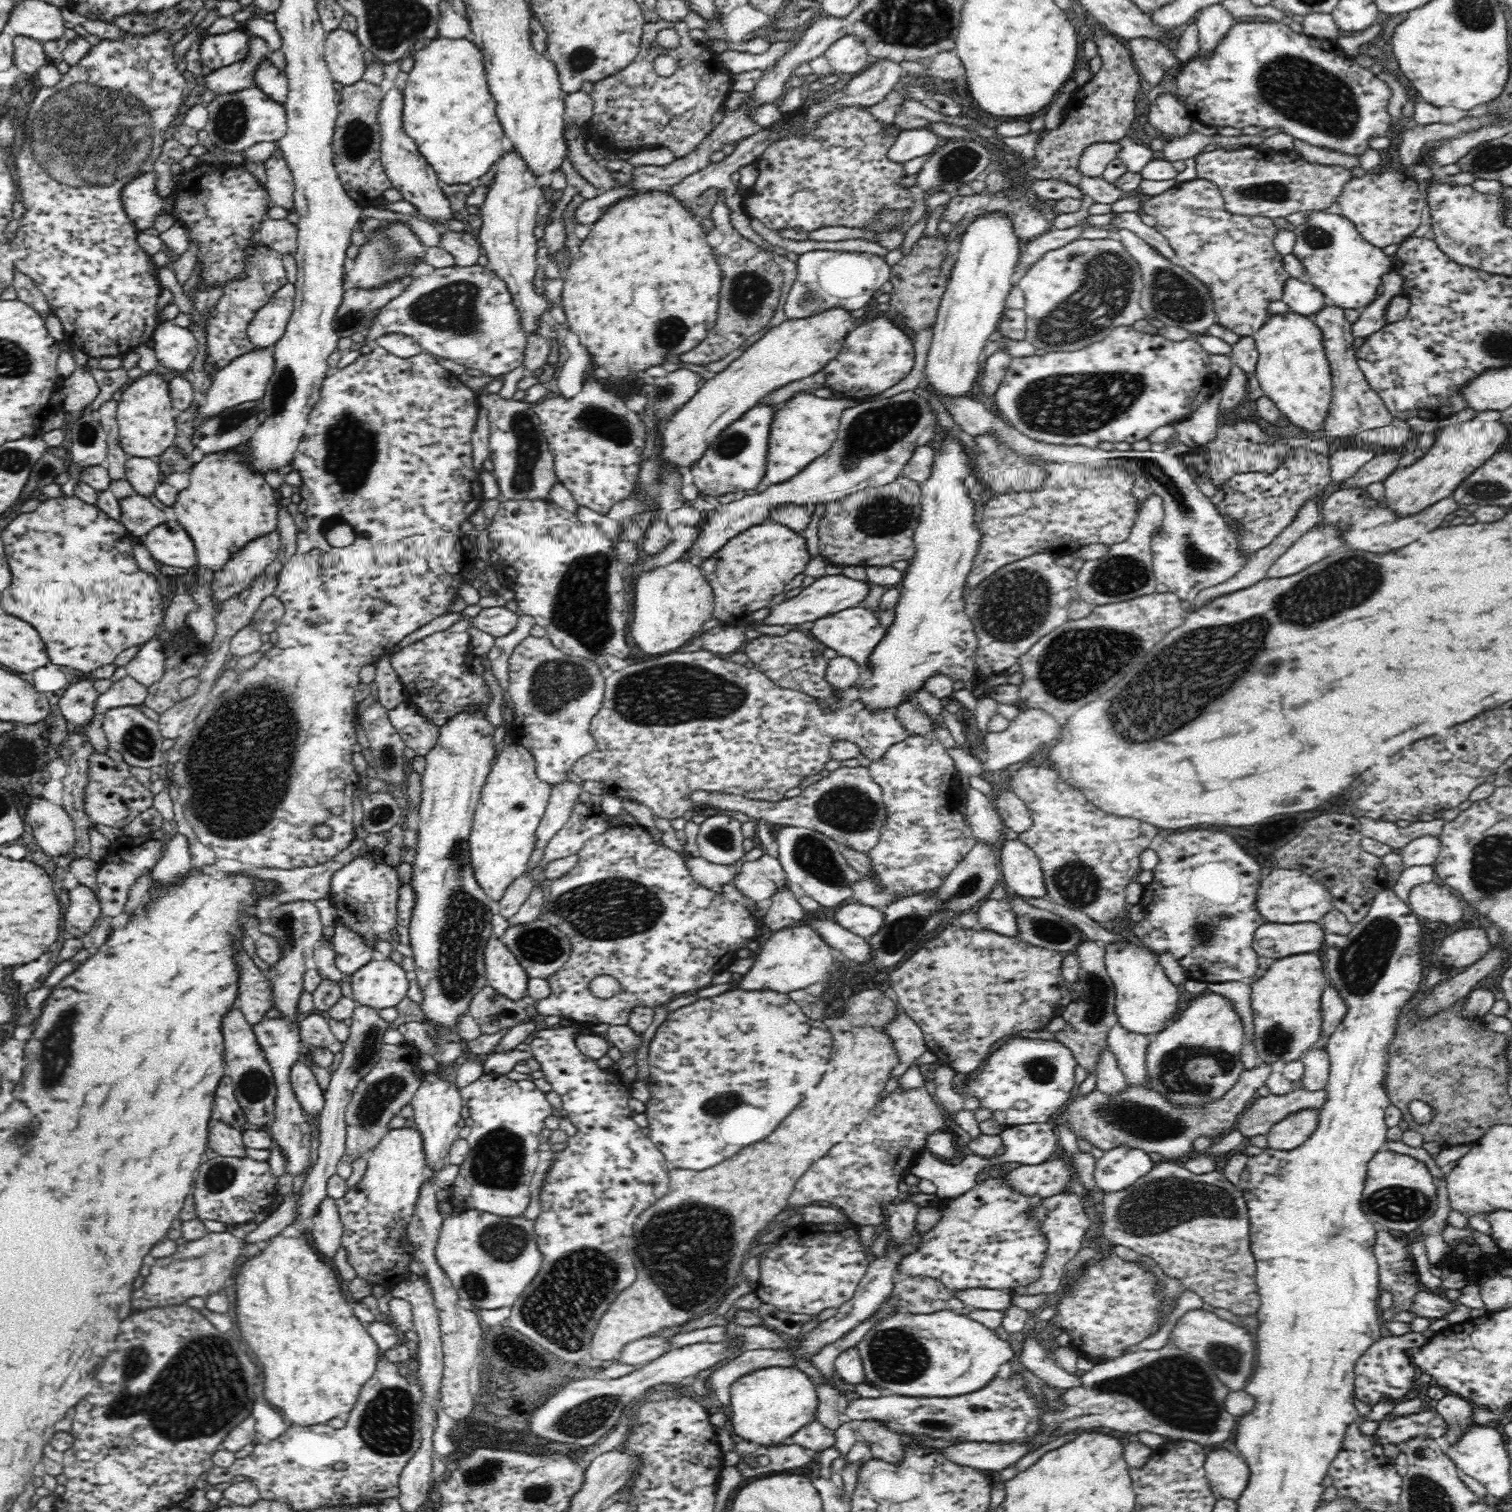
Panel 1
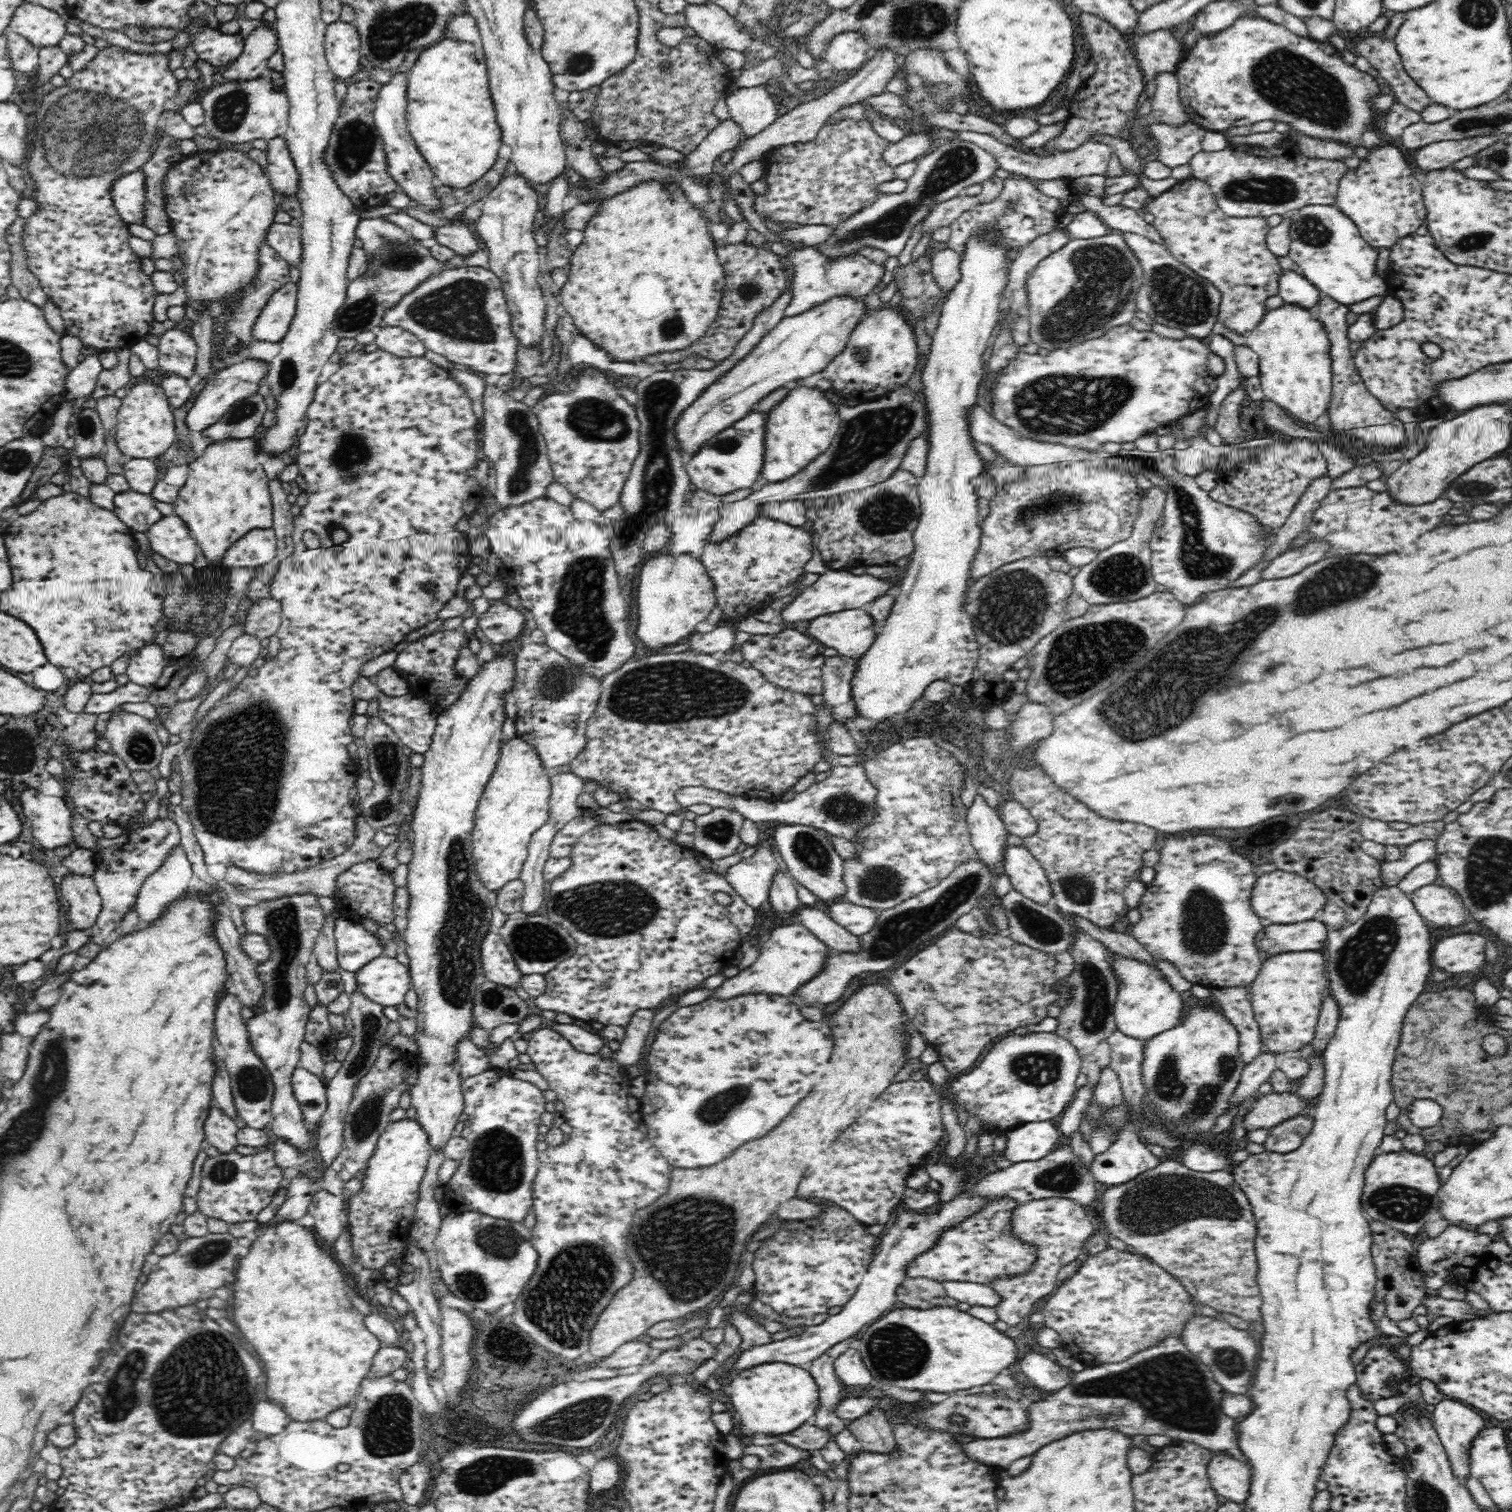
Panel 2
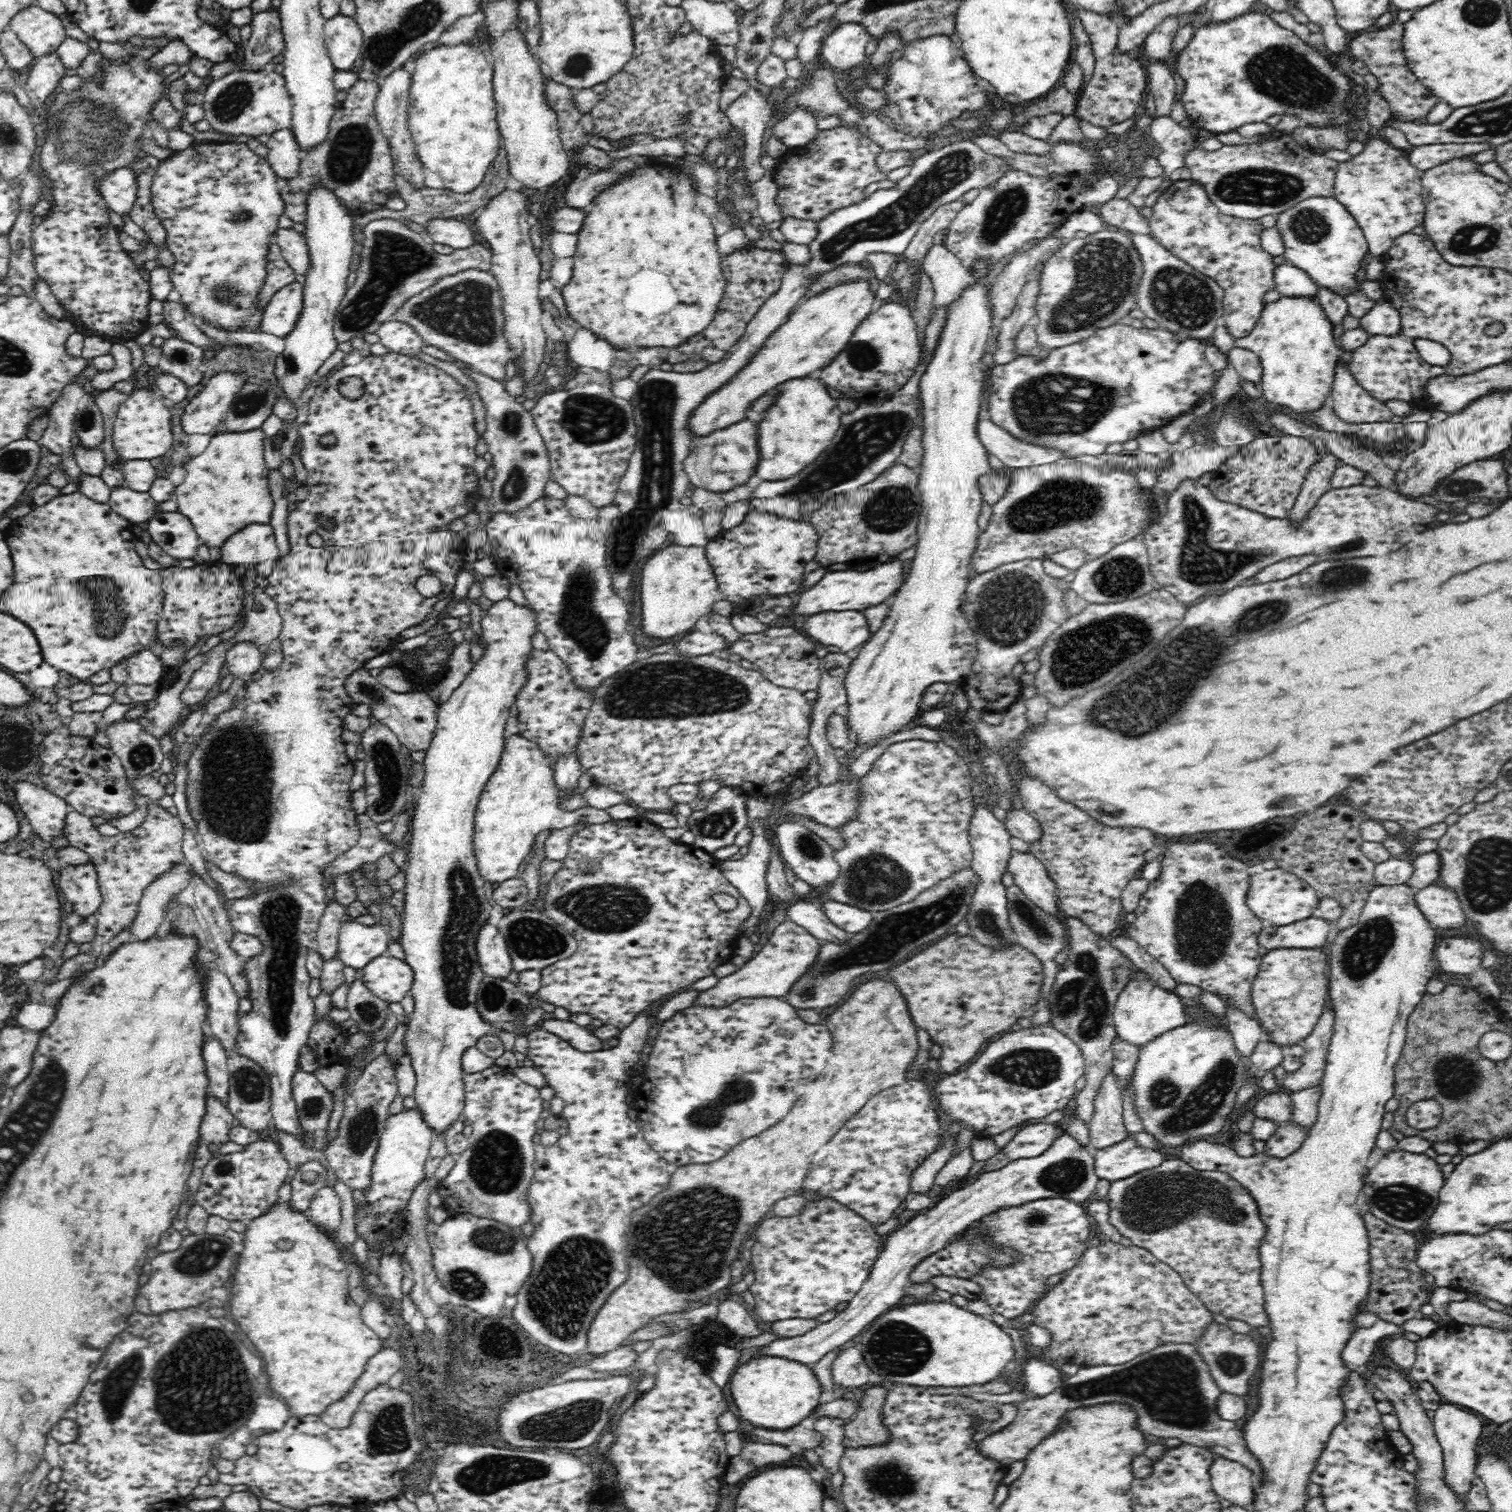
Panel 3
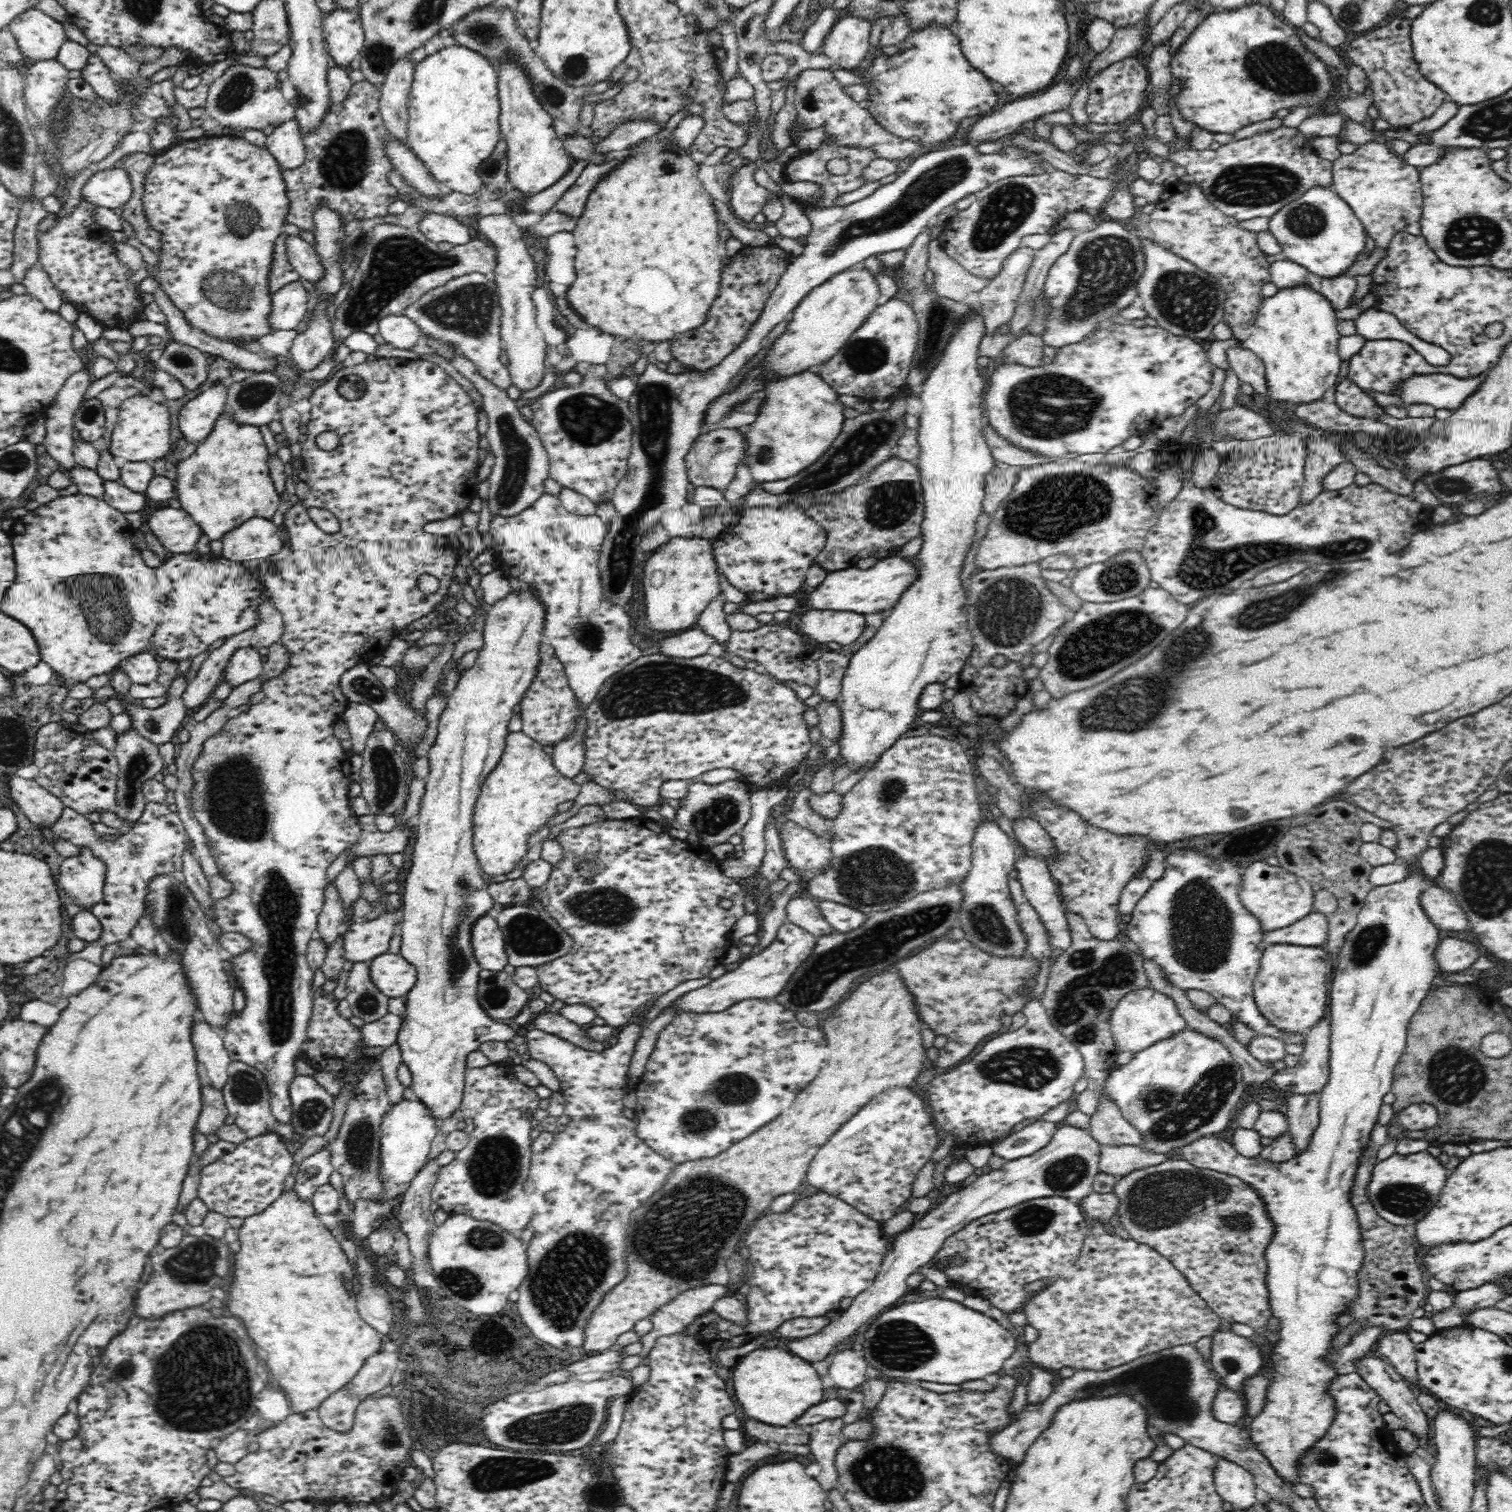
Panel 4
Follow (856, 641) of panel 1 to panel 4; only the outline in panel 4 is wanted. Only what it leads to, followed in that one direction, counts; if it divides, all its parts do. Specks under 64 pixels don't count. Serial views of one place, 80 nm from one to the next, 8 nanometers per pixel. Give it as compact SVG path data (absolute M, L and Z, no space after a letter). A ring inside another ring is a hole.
M809 608L800 616L799 630L812 643L825 646L829 642L838 642L841 646L852 644L864 630L864 615L852 611L816 610Z

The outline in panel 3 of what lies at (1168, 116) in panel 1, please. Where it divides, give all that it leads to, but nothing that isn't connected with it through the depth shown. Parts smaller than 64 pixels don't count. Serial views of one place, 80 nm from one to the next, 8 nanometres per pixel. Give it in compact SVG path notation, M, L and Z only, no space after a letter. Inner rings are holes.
M1152 60L1145 69L1149 92L1154 97L1155 116L1169 116L1176 96L1172 70L1163 60Z

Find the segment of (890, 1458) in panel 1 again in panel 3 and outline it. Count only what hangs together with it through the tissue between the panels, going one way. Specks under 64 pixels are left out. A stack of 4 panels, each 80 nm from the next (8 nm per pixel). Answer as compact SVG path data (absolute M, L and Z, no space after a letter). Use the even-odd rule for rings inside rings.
M884 1383L872 1384L865 1390L852 1421L844 1425L844 1437L850 1440L850 1447L882 1445L888 1440L890 1434L880 1415L887 1394Z

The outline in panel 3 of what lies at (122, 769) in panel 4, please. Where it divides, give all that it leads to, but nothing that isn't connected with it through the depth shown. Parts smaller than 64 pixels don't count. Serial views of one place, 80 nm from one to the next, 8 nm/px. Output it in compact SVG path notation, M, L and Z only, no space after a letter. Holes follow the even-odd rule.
M137 720L112 723L105 726L110 749L121 761L128 785L132 787L132 801L140 794L133 784L141 776L151 775L160 769L164 760L156 737L146 733Z

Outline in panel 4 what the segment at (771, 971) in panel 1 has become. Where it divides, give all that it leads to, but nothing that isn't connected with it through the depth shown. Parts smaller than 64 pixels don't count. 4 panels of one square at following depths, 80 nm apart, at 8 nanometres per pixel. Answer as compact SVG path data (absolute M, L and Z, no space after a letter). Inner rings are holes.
M788 921L780 926L776 938L762 952L756 951L744 957L738 968L724 973L705 986L679 996L666 1009L674 1011L674 1016L678 1013L717 1013L748 999L773 999L780 994L788 978L796 972L801 963L811 956L816 941L815 934Z

